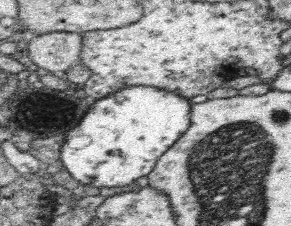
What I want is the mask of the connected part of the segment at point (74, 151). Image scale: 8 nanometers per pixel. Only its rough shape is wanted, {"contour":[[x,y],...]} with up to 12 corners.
{"contour":[[152,85],[93,100],[65,133],[76,184],[133,188],[188,131]]}

